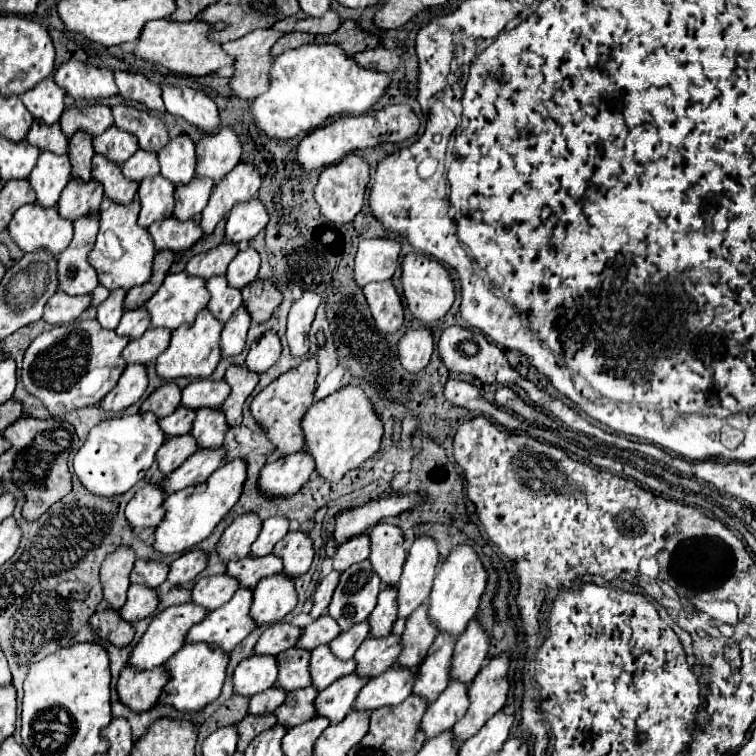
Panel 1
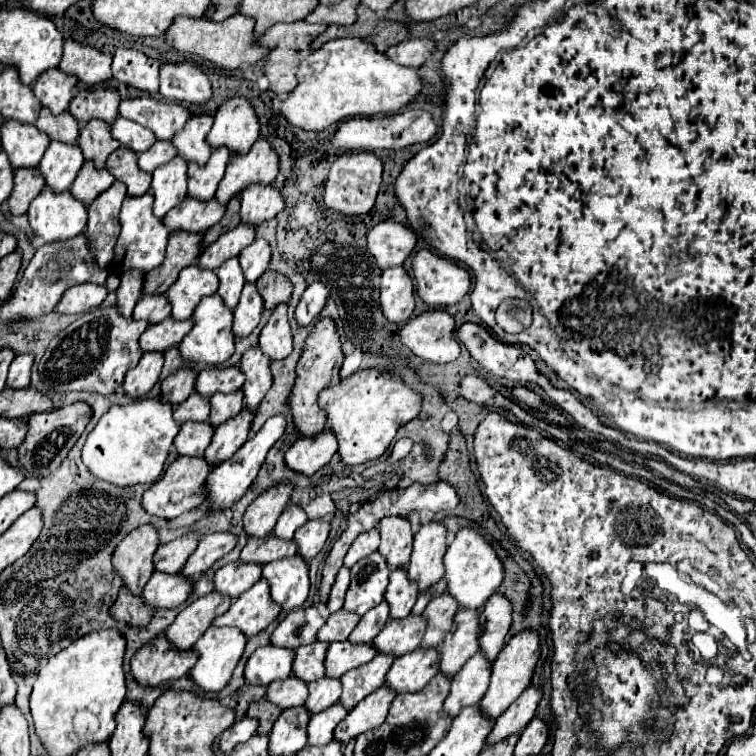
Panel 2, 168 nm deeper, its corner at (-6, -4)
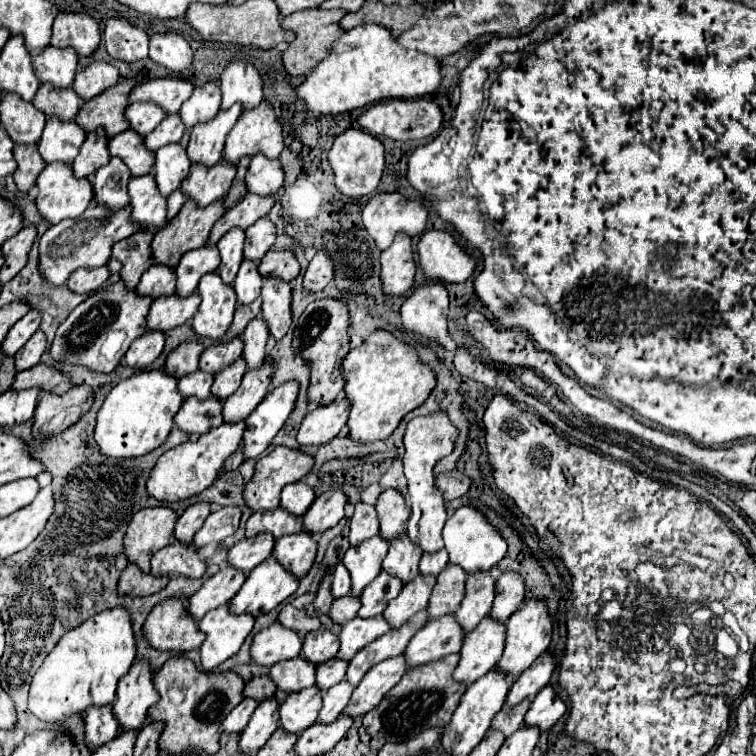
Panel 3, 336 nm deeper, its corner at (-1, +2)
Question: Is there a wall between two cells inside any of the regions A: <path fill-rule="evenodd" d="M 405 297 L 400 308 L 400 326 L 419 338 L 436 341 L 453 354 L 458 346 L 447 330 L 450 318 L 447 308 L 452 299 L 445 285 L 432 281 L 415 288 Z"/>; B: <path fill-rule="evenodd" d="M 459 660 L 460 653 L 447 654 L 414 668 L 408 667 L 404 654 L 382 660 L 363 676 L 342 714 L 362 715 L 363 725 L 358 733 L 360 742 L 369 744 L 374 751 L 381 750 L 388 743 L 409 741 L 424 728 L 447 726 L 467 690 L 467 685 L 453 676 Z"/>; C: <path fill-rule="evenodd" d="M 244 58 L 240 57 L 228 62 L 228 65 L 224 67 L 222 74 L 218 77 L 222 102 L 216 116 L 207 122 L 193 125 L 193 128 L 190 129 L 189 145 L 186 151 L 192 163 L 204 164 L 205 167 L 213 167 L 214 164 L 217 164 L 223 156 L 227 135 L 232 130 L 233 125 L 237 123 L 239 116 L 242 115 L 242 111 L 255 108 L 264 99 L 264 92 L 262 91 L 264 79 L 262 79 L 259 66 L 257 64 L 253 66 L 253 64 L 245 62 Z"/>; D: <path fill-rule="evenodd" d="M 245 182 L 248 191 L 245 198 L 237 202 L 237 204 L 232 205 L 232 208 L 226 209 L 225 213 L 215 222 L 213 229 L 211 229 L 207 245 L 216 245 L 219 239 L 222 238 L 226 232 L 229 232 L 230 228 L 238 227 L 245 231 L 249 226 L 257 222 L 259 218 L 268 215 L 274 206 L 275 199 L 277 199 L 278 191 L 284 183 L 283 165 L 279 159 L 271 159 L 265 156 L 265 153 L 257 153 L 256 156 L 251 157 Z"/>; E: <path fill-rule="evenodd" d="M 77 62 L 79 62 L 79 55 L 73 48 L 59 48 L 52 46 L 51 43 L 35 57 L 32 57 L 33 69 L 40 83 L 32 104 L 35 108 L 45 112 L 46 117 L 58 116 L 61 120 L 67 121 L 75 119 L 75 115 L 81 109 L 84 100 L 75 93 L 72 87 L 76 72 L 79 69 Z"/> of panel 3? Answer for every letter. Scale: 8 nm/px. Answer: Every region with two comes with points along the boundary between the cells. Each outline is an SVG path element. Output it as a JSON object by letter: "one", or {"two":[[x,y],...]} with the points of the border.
{"A":"one","B":{"two":[[408,667],[400,680],[369,711],[362,715]]},"C":{"two":[[220,109],[224,109],[235,102],[240,103],[243,109]]},"D":{"two":[[248,193],[274,194],[276,196]]},"E":{"two":[[40,83],[46,81],[55,87],[71,87]]}}

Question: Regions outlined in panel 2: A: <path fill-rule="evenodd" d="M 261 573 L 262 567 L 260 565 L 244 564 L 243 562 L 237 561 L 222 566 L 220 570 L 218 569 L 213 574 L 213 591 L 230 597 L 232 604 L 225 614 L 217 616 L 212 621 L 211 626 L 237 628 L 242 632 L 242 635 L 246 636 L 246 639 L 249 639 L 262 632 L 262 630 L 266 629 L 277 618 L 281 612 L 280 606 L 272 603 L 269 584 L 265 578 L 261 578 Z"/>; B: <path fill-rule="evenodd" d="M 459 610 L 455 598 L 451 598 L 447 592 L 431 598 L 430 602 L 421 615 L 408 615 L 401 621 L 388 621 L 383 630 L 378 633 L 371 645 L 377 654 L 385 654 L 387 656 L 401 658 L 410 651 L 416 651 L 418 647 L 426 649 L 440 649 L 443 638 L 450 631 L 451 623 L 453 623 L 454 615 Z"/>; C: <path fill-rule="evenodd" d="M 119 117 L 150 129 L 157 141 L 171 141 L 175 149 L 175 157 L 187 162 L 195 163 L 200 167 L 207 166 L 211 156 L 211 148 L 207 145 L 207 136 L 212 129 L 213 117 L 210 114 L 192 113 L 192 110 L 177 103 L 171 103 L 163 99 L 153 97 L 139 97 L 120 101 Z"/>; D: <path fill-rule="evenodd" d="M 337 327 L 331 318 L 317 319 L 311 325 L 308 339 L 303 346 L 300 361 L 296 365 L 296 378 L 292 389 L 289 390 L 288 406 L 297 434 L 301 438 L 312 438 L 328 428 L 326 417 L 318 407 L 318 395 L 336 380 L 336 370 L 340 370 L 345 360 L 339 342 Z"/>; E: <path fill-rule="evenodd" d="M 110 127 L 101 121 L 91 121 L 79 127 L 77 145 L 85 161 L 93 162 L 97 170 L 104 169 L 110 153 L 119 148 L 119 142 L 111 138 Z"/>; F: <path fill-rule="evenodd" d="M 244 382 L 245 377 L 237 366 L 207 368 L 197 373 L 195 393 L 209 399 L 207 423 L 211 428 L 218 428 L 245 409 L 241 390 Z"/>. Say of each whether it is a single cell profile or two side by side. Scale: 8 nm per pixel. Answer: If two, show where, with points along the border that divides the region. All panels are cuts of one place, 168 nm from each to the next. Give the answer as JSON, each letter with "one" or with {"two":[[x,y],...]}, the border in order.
{"A":{"two":[[261,578],[246,589],[232,601]]},"B":{"two":[[421,615],[425,622],[425,629],[419,646]]},"C":{"two":[[193,113],[171,138],[171,141]]},"D":"one","E":"one","F":{"two":[[240,390],[238,389],[230,393],[216,392],[209,399]]}}

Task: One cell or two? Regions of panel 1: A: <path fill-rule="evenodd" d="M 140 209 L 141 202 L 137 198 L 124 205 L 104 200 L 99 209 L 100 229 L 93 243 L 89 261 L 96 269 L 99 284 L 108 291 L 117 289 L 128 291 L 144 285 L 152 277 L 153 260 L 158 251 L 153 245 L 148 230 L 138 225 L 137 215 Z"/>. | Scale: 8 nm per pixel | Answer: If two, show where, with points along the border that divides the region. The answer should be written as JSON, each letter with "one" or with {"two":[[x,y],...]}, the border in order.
{"A":"one"}

